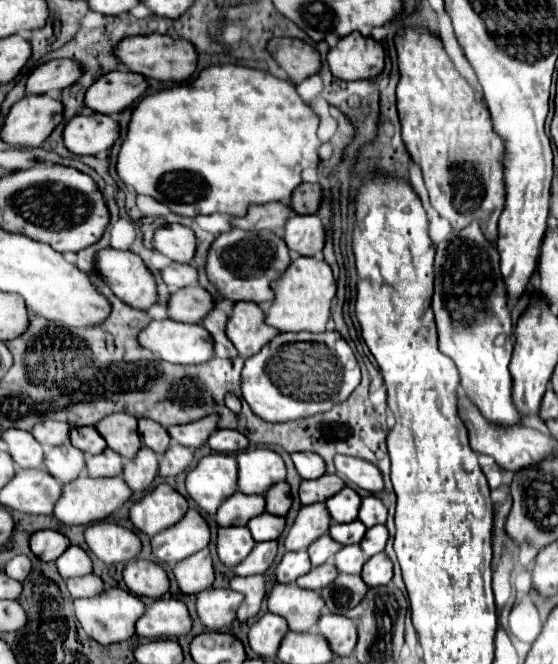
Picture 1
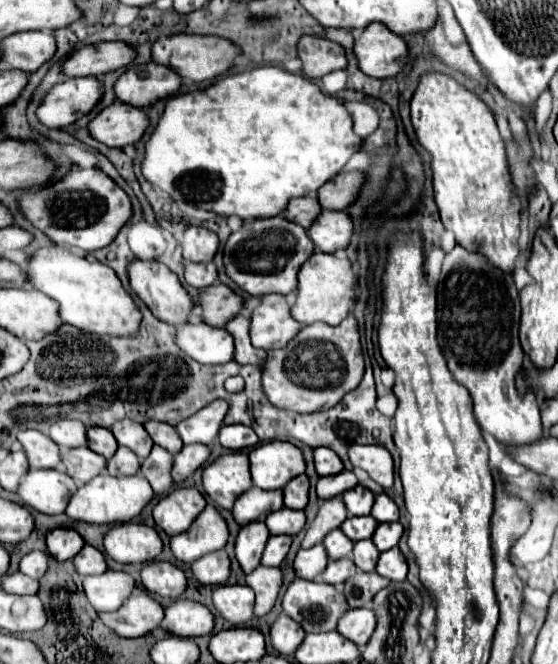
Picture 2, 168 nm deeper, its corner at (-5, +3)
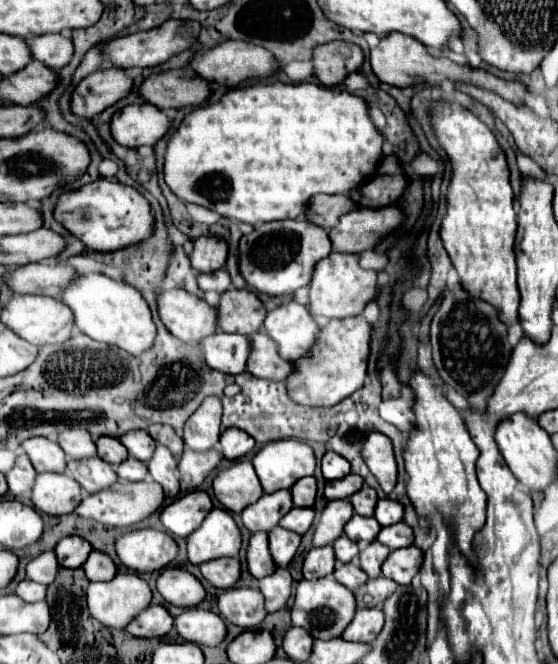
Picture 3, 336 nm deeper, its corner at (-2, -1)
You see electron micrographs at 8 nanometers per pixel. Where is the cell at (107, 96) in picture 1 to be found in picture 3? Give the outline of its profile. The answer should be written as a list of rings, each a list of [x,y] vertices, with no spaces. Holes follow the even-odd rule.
[[[169,69],[151,73],[139,85],[139,97],[159,109],[199,105],[209,97],[209,83],[195,77],[191,69]]]

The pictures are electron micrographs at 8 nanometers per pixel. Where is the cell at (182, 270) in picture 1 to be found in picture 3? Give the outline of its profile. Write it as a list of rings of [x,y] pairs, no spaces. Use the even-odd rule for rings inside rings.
[[[219,269],[219,271],[213,271],[213,273],[199,273],[197,275],[197,285],[199,289],[203,291],[217,291],[217,293],[223,293],[229,289],[231,285],[231,279],[229,279],[229,273]]]

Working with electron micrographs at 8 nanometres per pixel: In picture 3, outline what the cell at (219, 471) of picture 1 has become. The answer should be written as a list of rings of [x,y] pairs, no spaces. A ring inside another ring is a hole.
[[[239,459],[215,475],[213,493],[227,511],[241,513],[249,503],[255,503],[261,497],[263,487],[255,477],[251,461]]]

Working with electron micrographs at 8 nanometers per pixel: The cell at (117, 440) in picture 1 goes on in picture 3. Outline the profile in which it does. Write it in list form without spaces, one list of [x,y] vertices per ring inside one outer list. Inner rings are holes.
[[[139,429],[139,431],[127,431],[125,435],[119,437],[119,441],[127,447],[129,455],[133,455],[135,459],[147,463],[155,451],[155,441],[149,437],[147,431]]]

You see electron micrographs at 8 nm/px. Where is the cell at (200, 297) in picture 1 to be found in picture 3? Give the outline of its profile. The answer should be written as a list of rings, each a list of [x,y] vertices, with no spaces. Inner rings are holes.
[[[229,289],[217,305],[217,327],[225,333],[255,333],[267,315],[263,303],[251,291]]]

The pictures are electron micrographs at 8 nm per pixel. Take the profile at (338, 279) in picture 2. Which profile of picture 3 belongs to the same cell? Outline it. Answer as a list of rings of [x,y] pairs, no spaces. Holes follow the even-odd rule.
[[[331,253],[327,259],[321,259],[319,265],[315,265],[313,279],[309,283],[311,287],[309,289],[309,313],[313,317],[327,317],[327,319],[355,317],[373,299],[375,283],[377,283],[377,273],[361,269],[359,255]]]

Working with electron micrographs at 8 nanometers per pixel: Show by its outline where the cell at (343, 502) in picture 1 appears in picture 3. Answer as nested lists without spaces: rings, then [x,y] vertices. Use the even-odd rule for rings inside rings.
[[[363,485],[363,489],[359,489],[359,493],[353,493],[349,497],[353,509],[357,515],[363,515],[363,517],[373,517],[373,511],[375,511],[375,503],[377,503],[377,493],[375,489]]]

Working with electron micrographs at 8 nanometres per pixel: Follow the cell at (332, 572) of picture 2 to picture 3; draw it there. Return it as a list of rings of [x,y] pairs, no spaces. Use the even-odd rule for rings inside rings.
[[[351,561],[351,563],[337,563],[335,565],[335,571],[333,571],[333,577],[341,583],[341,585],[345,585],[347,589],[357,589],[359,585],[363,585],[369,577],[359,569],[359,565],[355,563],[355,561]]]

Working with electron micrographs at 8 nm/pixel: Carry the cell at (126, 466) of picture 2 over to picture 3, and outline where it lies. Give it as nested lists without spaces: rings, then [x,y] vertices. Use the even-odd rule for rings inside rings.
[[[129,455],[123,463],[115,465],[115,473],[123,481],[143,481],[147,477],[147,465]]]

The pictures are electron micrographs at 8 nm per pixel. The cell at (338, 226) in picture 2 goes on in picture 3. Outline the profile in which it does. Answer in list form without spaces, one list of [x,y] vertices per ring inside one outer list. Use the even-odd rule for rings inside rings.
[[[393,205],[383,209],[355,209],[339,217],[339,223],[329,229],[333,251],[339,253],[361,253],[373,249],[377,241],[397,227],[401,211]]]

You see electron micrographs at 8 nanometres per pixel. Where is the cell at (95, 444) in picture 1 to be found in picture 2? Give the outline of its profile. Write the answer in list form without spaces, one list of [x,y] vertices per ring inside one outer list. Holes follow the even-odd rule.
[[[94,427],[94,429],[88,429],[88,447],[94,453],[110,459],[116,453],[118,443],[116,443],[116,439],[114,439],[114,435],[112,435],[110,429],[98,429],[98,427]]]

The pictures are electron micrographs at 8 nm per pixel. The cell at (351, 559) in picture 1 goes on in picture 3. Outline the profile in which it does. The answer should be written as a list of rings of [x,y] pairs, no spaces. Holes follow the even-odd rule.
[[[371,541],[361,553],[359,553],[359,567],[371,577],[379,577],[381,575],[381,563],[387,559],[387,553],[391,553],[391,549],[387,549],[385,545],[379,545],[377,541]]]

